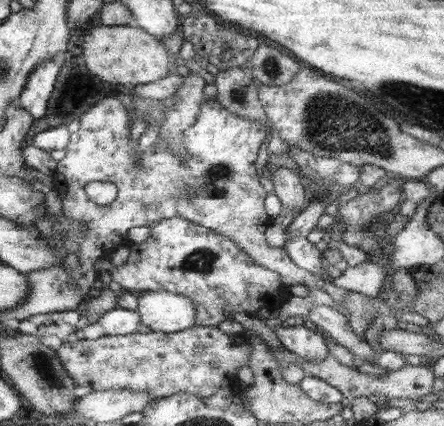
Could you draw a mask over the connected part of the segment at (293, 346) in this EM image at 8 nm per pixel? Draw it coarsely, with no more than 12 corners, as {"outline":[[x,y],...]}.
{"outline":[[280,324],[274,333],[304,361],[330,358],[326,340],[303,324]]}

